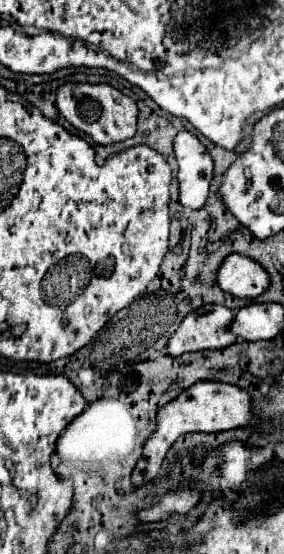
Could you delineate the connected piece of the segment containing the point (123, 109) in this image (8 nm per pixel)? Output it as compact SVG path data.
M64 83L56 91L56 107L70 125L86 135L92 135L98 145L118 143L130 139L136 133L136 103L106 83Z

